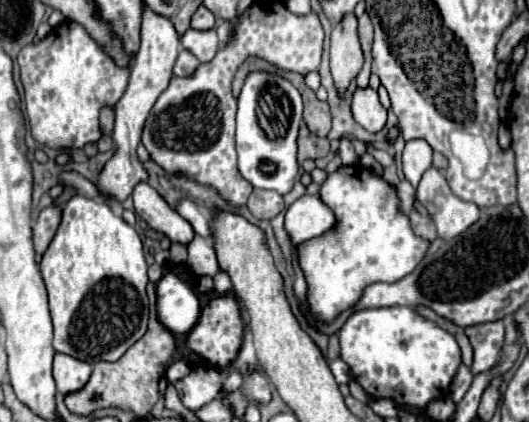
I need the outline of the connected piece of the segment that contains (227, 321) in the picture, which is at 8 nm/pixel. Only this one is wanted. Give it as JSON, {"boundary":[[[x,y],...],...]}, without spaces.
{"boundary":[[[217,296],[213,298],[201,312],[201,322],[193,326],[189,332],[189,348],[205,358],[215,368],[229,368],[241,348],[243,342],[243,320],[239,312],[239,304],[233,296]]]}

